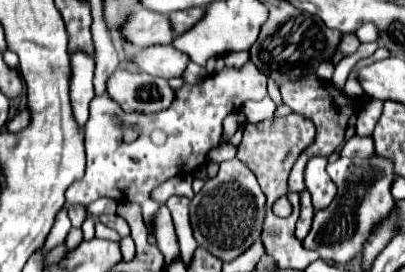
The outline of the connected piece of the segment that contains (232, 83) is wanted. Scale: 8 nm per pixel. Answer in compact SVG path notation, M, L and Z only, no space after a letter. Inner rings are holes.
M252 61L239 71L233 67L223 67L217 75L211 75L195 85L183 85L169 107L169 111L141 115L125 113L109 97L101 95L91 101L91 115L85 125L85 153L87 171L85 177L75 181L65 197L67 203L89 205L99 197L113 199L117 203L129 201L139 203L143 209L143 219L149 231L149 243L157 245L153 235L153 221L161 207L159 201L151 199L151 191L181 173L195 173L207 159L207 153L219 145L223 133L223 119L231 111L239 111L249 99L263 99L267 95L267 77L255 69ZM237 91L245 91L243 95ZM123 129L139 129L139 137L133 143L123 141Z

